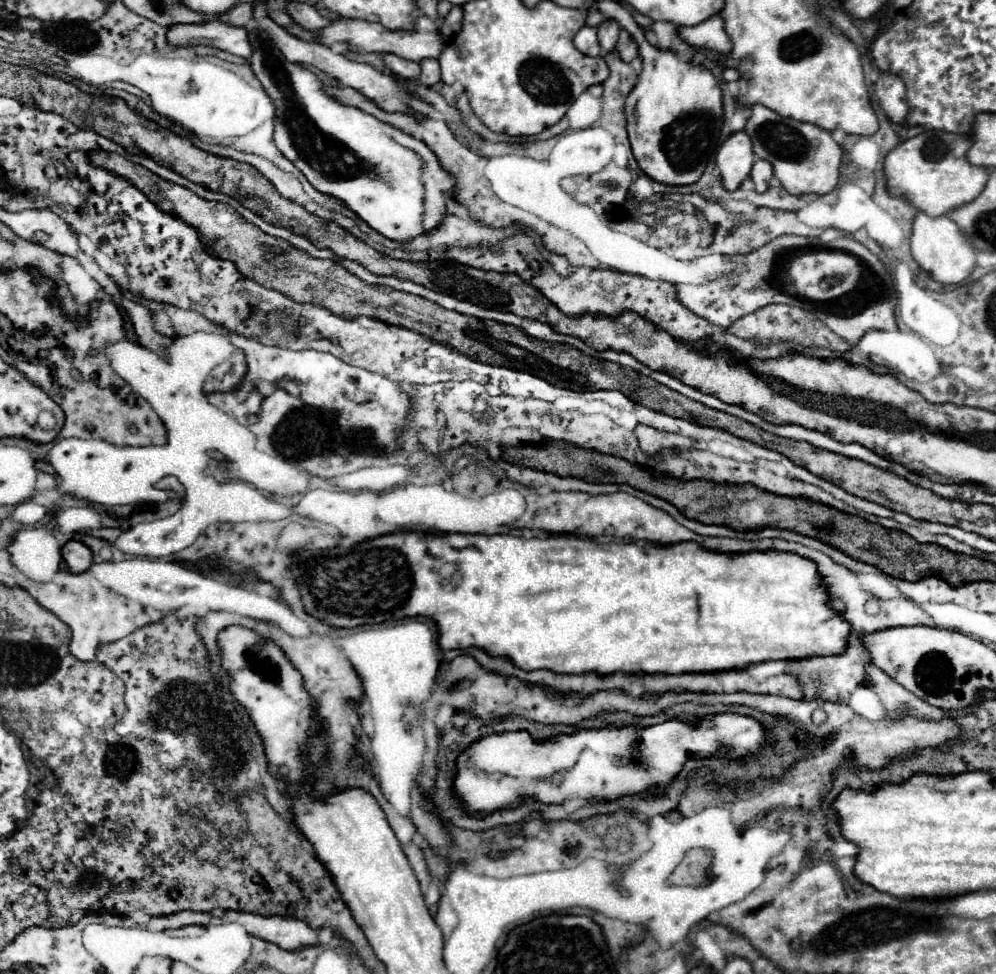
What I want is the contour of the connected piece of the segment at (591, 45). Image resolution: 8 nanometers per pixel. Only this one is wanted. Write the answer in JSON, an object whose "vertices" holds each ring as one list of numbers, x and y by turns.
{"vertices":[[584,25,574,37,574,47,584,55,598,57,600,55,600,45,598,45,598,39,596,39,596,27]]}

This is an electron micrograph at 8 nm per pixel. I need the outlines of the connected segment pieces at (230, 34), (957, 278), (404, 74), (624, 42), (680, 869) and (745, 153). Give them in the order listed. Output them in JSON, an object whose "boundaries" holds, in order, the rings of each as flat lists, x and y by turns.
{"boundaries":[[[220,19,172,25,166,31,166,39,172,47,210,45,214,49,222,49,222,51,228,51,228,53,244,57,244,59,248,59,252,55,252,47,248,45,246,29,228,25]],[[922,211,916,213,914,231,912,231,912,237,910,237,910,249,912,249,914,261,926,273,930,273,930,277,934,281,938,281,942,285,958,285,966,277,970,277,970,273,974,271,976,249,972,249,972,245,968,245,968,241,964,241,964,235,960,233,958,225,946,215,930,217]],[[392,53,384,55,384,63,386,67,398,77,398,79,404,79,404,81,416,81,418,75,420,75,420,65,414,63,414,61,406,61,402,57,396,57]],[[626,31,620,33,620,39,616,43,616,51,618,51,620,59,626,61,626,63,630,63,632,59,638,57,638,47,636,47,636,43,632,41,632,37]],[[690,849,684,853,682,861,678,867,672,871,668,877,670,885,692,885,700,887,708,883,710,875,710,865,712,863,712,853,706,849]],[[738,131,724,141,724,145,718,149,716,165,728,191,738,189,740,183,750,175,754,159,756,157,752,153,752,141,744,131]]]}

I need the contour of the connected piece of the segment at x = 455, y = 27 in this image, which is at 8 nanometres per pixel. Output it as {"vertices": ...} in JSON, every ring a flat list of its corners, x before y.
{"vertices":[[452,7,452,11,444,17,444,21,442,21,442,33,446,35,446,37,452,37,452,35,456,35,458,31,460,31,460,25,462,25,462,7]]}

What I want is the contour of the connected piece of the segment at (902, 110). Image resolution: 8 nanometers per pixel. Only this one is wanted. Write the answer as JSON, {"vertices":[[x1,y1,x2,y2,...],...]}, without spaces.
{"vertices":[[882,73,880,79,874,85,874,95,878,97,884,113,888,115,890,121,902,123,908,113,908,103,906,103,906,85,900,77,892,73]]}

